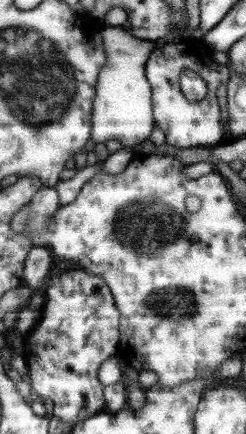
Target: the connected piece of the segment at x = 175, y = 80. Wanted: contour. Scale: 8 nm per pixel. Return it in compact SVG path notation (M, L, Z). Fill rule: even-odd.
M202 39L179 40L178 42L170 41L162 45L155 46L151 52L148 62L146 62L146 78L150 82L152 92L152 104L154 108L155 127L164 132L166 143L176 148L192 148L193 146L216 146L216 142L224 136L222 124L220 124L220 106L218 106L218 90L219 84L227 84L229 79L229 67L216 64L212 60L212 56L208 54L208 47ZM185 70L192 70L198 73L208 84L208 92L204 100L200 102L188 102L180 86L180 75Z

